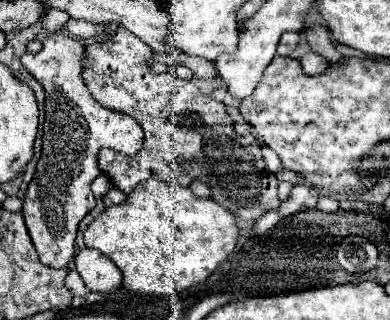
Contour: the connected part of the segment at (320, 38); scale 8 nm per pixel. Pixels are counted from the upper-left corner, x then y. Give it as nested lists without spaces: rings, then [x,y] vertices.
[[[319,24],[305,26],[305,32],[307,32],[307,42],[309,42],[311,50],[317,52],[317,54],[321,54],[329,62],[329,66],[333,66],[333,64],[339,66],[339,64],[345,62],[345,58],[337,52],[335,44],[329,42],[329,30],[327,30],[327,26],[319,26]]]

